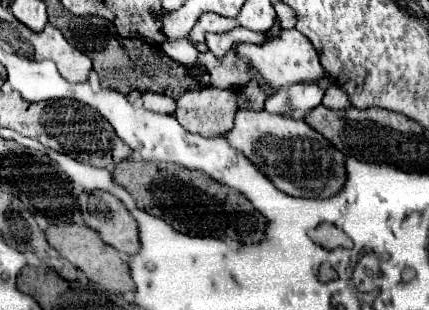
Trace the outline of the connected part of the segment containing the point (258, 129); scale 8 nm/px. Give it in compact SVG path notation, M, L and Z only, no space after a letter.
M239 110L235 114L235 126L223 134L223 138L237 152L243 152L281 192L289 196L327 198L343 186L343 152L303 120L269 114L265 110Z

